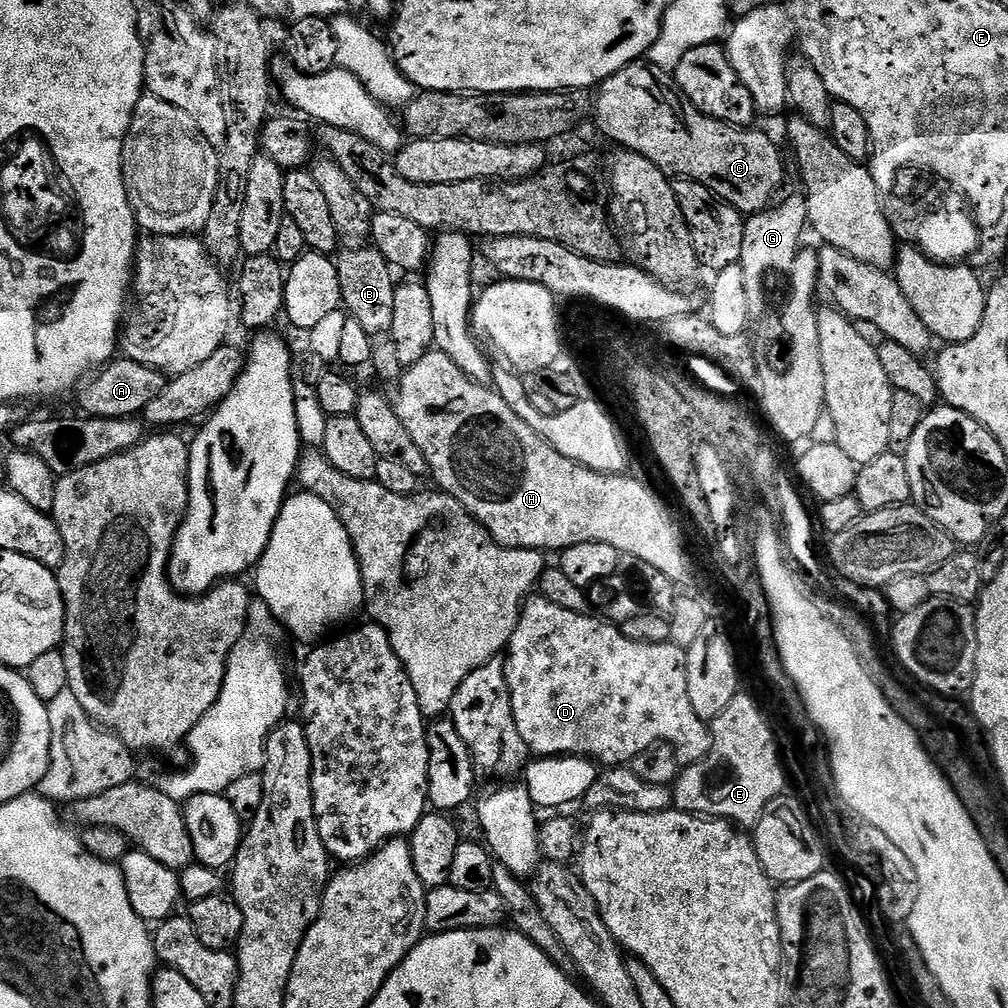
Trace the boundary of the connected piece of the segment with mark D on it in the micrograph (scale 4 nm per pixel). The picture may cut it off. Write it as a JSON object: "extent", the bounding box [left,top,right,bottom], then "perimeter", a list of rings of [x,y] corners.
{"extent":[506,594,712,766],"perimeter":[[[539,594],[525,600],[524,608],[520,611],[520,621],[506,649],[506,671],[510,686],[510,702],[514,710],[514,722],[518,726],[518,734],[522,734],[522,742],[526,742],[529,753],[533,757],[546,756],[583,756],[584,759],[595,762],[600,766],[627,765],[642,750],[655,744],[670,744],[678,754],[681,765],[699,764],[706,759],[712,749],[712,729],[698,714],[690,702],[688,689],[688,653],[674,643],[666,644],[635,644],[626,634],[622,634],[615,623],[607,619],[595,620],[595,615],[574,614],[570,610],[562,610],[562,606],[554,606]]]}

